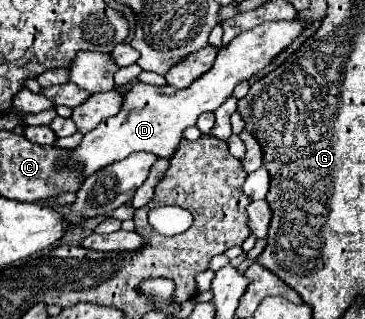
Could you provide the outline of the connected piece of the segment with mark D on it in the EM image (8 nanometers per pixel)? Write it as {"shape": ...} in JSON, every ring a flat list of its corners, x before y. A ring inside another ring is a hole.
{"shape":[[300,17,292,21,272,21,272,23,256,25,252,31,238,35,236,39,232,39,228,47,220,49,212,69,204,73,200,79,196,79,192,87,182,91,170,85,162,89,154,85,144,85,144,83,132,85,120,113,114,117,108,117,94,131,86,133,82,143,76,149,72,149,72,159,76,159,80,167,84,167,82,173,86,177,114,161,128,157,134,151,148,151,158,157,170,159,182,139,182,131,190,125,196,125,196,119,200,117,200,113,216,111,232,95,238,83,248,81,252,75,260,73,282,51,286,51,292,45,292,41,308,27,310,27,310,21]]}

